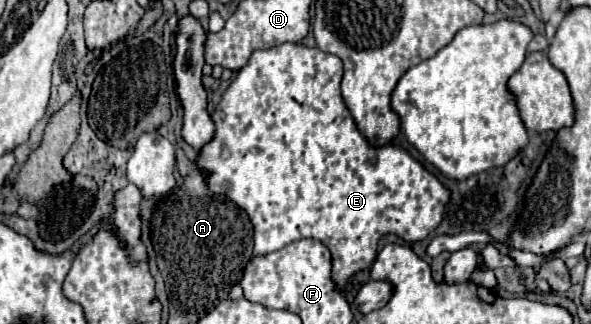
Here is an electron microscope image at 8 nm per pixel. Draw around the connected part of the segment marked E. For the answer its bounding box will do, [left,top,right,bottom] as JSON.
[196,43,450,291]

